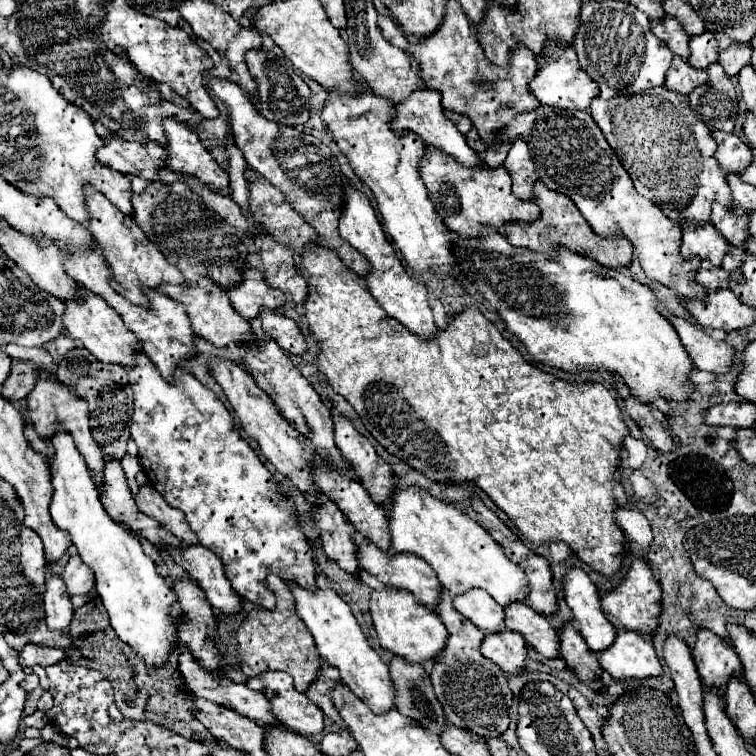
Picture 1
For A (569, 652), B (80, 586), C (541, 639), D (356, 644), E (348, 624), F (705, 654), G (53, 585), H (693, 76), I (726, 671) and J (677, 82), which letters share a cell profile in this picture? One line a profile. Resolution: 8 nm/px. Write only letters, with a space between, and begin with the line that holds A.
A
B
C
D E
F I
G
H J

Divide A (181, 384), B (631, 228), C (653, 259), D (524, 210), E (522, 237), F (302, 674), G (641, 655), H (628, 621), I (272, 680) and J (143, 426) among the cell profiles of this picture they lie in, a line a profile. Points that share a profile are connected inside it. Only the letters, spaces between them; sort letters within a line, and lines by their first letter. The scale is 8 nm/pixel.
A J
B C
D
E
F
G
H
I

